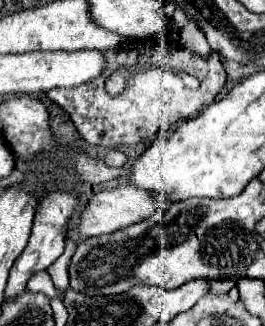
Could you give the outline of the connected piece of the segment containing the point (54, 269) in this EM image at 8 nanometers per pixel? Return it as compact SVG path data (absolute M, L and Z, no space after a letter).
M66 238L65 242L67 246L64 253L47 269L56 289L60 292L70 288L68 266L77 248L77 244L70 238Z

